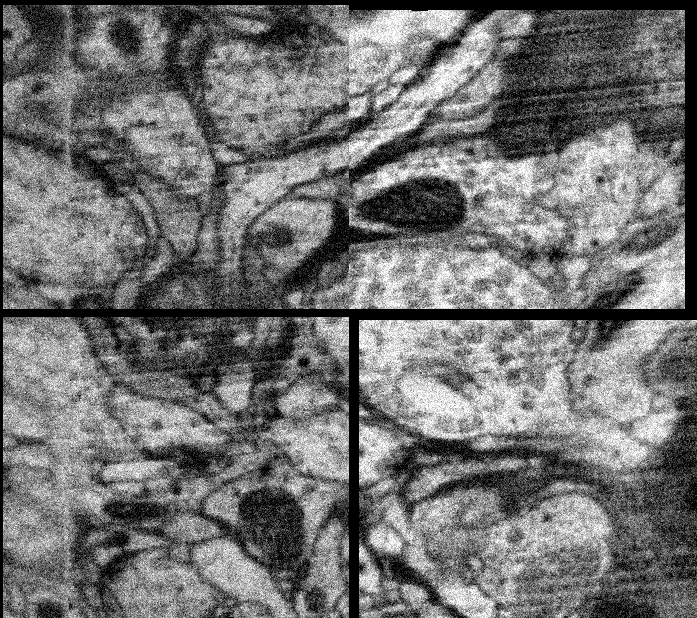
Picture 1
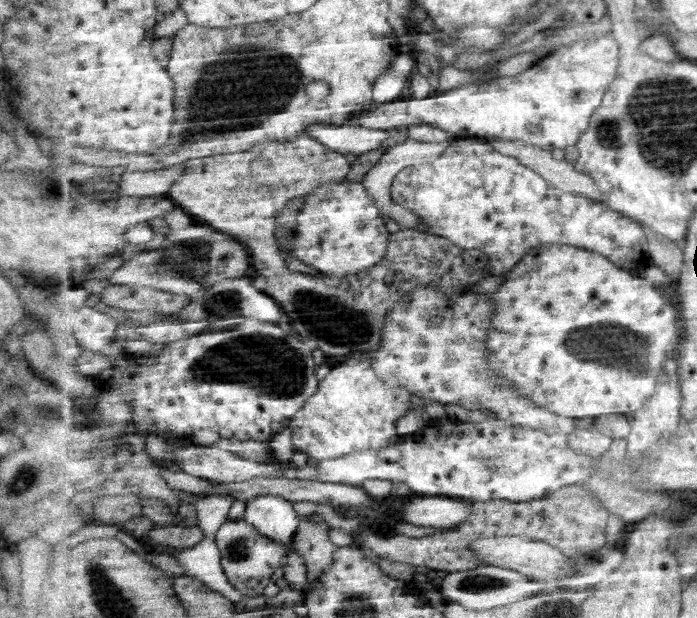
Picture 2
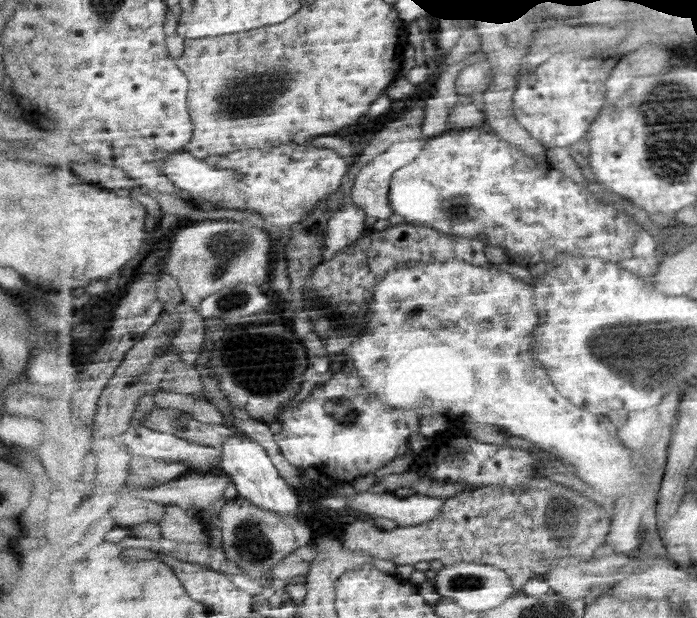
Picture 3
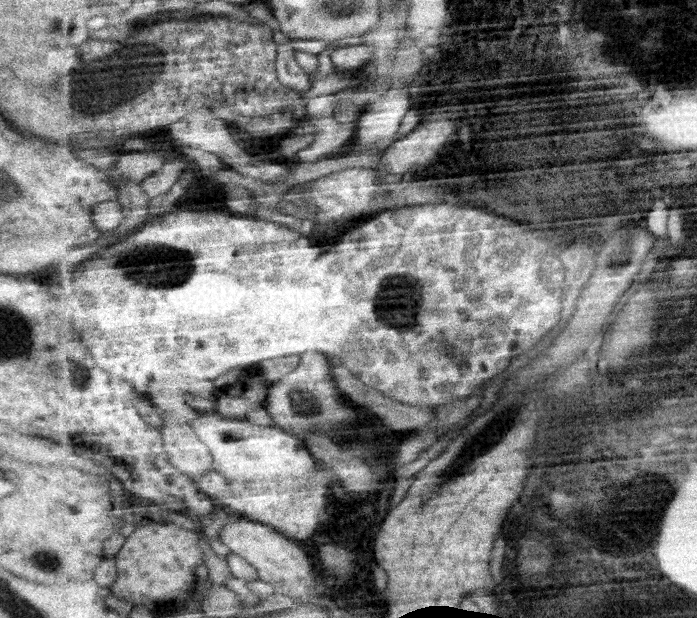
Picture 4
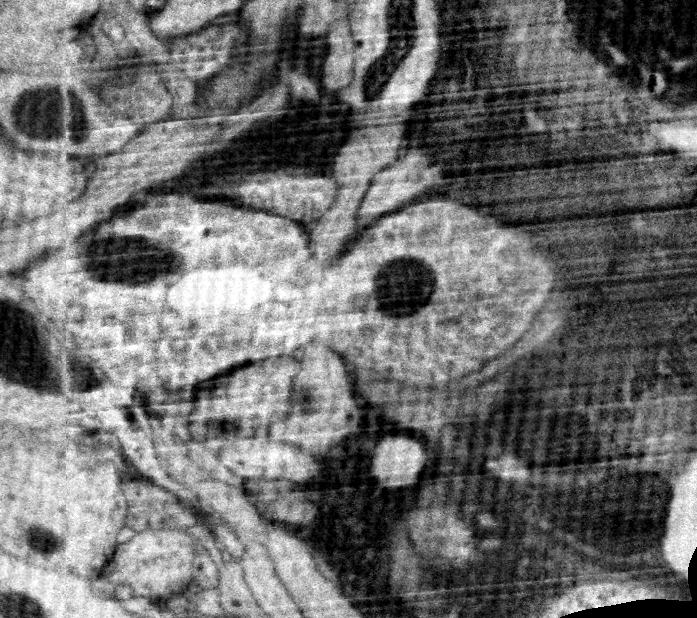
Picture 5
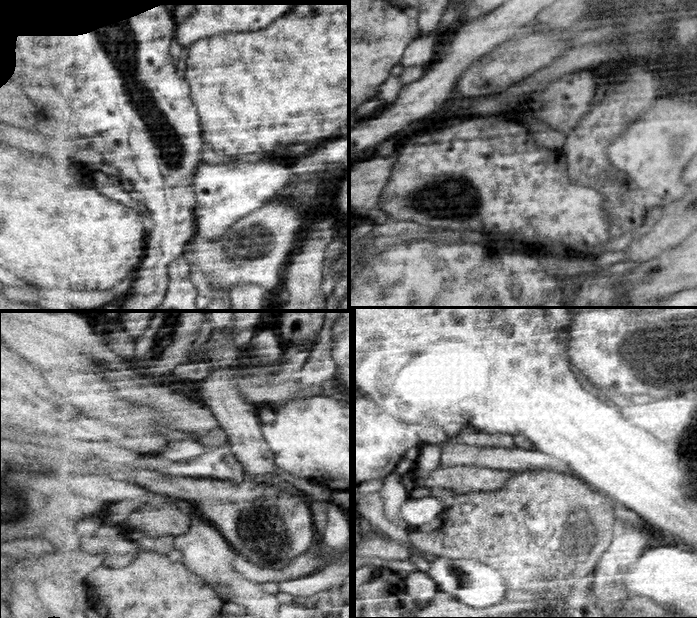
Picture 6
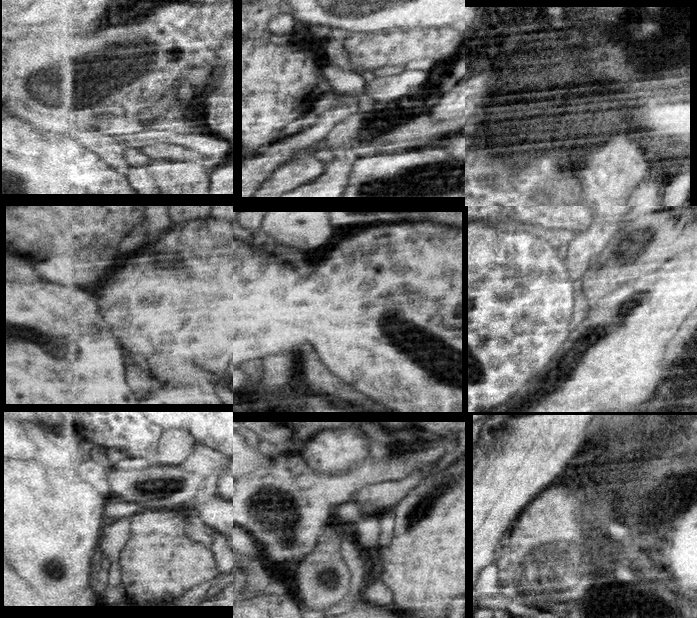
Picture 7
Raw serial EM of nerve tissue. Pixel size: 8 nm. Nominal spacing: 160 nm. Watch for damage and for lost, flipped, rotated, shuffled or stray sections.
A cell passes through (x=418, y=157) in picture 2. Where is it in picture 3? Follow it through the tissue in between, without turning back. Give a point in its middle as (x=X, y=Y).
(x=372, y=190)

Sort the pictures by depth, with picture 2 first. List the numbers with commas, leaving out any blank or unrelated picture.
2, 3, 6, 1, 7, 4, 5

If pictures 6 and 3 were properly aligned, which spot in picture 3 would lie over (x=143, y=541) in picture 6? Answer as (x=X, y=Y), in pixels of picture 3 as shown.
(x=143, y=537)

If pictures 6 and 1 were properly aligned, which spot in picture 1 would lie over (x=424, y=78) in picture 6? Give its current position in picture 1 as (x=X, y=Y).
(x=409, y=92)

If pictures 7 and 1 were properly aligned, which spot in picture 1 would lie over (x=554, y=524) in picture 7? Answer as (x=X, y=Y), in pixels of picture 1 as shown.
(x=556, y=533)

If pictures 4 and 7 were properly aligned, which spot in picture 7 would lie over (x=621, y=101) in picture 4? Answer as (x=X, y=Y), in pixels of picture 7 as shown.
(x=614, y=107)

